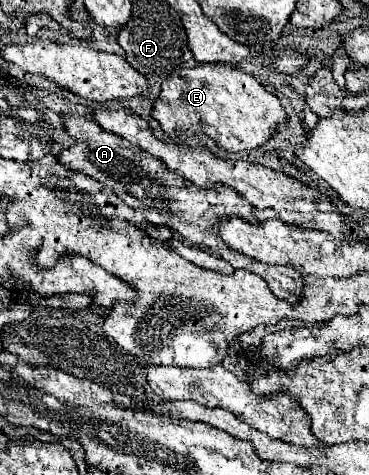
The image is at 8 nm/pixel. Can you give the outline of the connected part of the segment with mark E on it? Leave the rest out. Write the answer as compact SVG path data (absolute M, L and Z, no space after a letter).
M211 62L175 68L163 82L151 116L169 136L173 136L175 130L179 134L203 132L229 152L251 150L265 144L271 138L275 126L287 118L279 98L273 92L267 92L267 88L251 74L231 64Z

